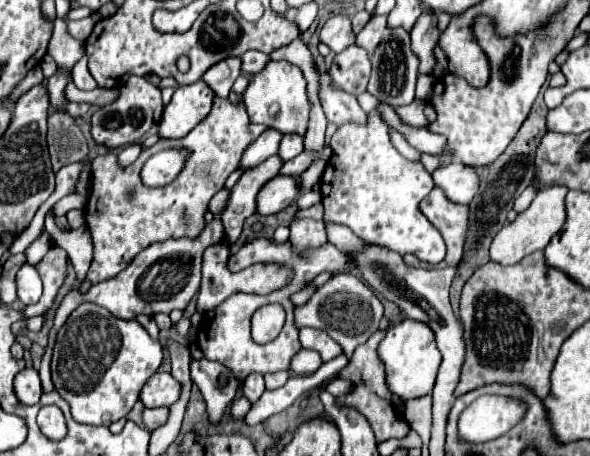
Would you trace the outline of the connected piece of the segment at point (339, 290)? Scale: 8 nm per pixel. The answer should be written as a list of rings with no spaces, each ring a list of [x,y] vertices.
[[[344,272],[344,274],[334,274],[324,286],[316,290],[316,294],[304,306],[296,306],[294,314],[296,314],[294,318],[296,328],[310,326],[324,330],[332,340],[336,340],[342,346],[344,354],[352,358],[356,346],[364,344],[378,330],[380,318],[384,314],[384,306],[358,276]]]

